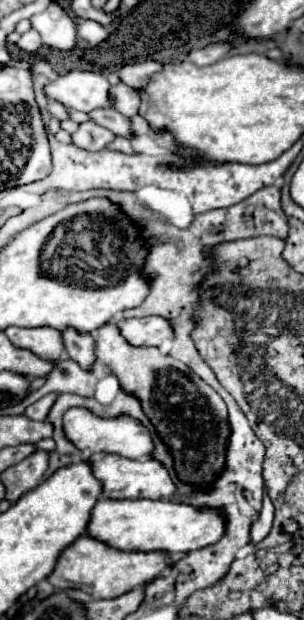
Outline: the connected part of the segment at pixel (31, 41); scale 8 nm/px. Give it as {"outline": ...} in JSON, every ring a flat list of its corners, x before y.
{"outline":[[34,29,26,31,26,33,16,41,16,47,18,47,18,49,22,49,22,51,28,51,28,53,38,51,38,47,40,47,40,45,42,45,40,35,38,35]]}

